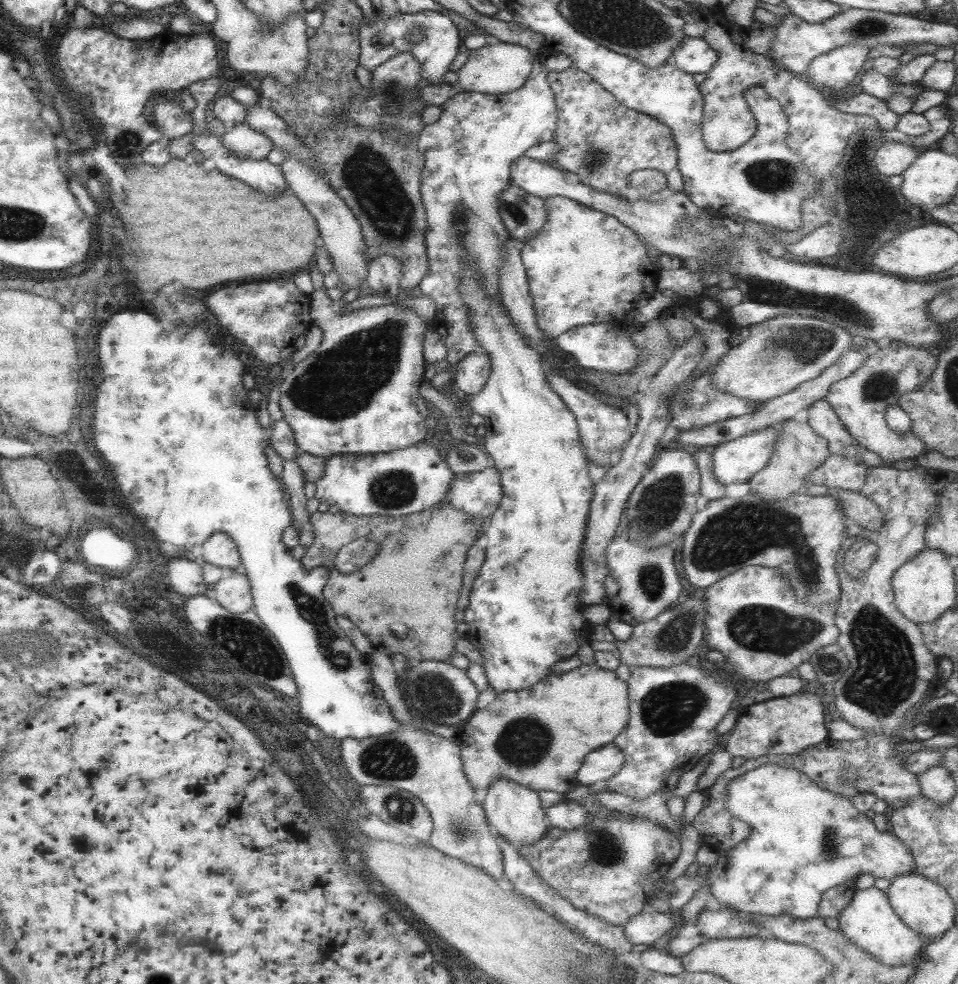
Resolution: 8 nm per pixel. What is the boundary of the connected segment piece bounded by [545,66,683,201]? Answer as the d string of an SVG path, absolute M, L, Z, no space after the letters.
M571 66L559 72L549 71L549 73L547 73L547 84L549 84L551 92L553 92L554 104L556 106L555 130L553 132L553 137L551 138L551 140L552 142L555 142L557 152L555 152L555 154L551 154L551 156L549 156L549 158L547 158L545 162L549 163L549 165L557 167L557 169L559 170L562 170L571 179L575 180L575 182L579 182L585 186L590 186L593 190L619 195L619 197L623 197L623 199L627 199L627 201L635 201L635 199L629 198L627 186L629 174L634 173L638 170L659 170L659 172L663 172L663 174L665 174L665 177L667 178L667 193L682 192L683 177L681 176L679 170L677 170L677 156L675 144L672 138L671 131L665 125L657 122L657 119L635 112L634 110L628 109L622 104L619 104L619 102L617 102L616 98L611 93L601 88L601 86L593 81L592 78L589 78L588 74L585 74L584 72L581 72L581 70L577 70L576 68L573 68Z

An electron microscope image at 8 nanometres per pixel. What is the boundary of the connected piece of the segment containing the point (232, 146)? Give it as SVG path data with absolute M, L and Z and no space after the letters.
M245 122L226 130L220 136L220 140L221 145L238 159L254 161L264 159L273 146L264 134L251 129Z

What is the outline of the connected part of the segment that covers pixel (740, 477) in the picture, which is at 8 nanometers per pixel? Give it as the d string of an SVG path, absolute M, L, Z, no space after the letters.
M769 425L715 445L711 451L714 478L723 486L747 483L771 456L777 425Z

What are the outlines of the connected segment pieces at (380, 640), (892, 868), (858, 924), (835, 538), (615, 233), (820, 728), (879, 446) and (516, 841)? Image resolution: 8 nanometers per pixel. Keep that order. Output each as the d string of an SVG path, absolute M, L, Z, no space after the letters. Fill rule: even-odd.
M437 505L418 513L390 516L351 516L338 511L315 511L309 514L311 523L311 544L305 547L301 564L309 570L315 566L323 566L329 572L322 595L331 607L333 614L347 618L357 626L359 632L368 638L376 650L380 649L388 655L402 654L406 659L418 661L443 662L455 653L456 640L454 614L456 600L462 586L463 562L469 546L475 542L479 534L478 523L469 515L453 509L451 505ZM357 538L367 538L375 542L379 549L371 561L351 574L341 574L333 566L334 556L341 546Z
M763 764L757 766L753 770L749 770L729 780L727 788L725 788L725 808L728 814L731 814L735 821L743 822L749 827L750 833L747 839L739 842L734 848L727 851L717 851L716 863L707 867L706 876L709 877L709 893L711 896L724 907L733 907L739 914L761 914L761 916L777 916L777 914L787 914L789 916L806 919L813 917L817 912L821 895L825 890L833 888L846 882L853 880L861 874L870 874L875 879L884 878L890 879L906 873L911 873L913 868L913 857L911 857L909 850L895 837L893 834L886 831L877 831L874 828L871 820L855 811L852 803L847 798L841 798L839 794L821 790L815 782L811 782L807 776L801 774L799 770L791 770L791 768L783 768L779 764Z
M871 887L866 890L854 889L851 900L837 914L838 931L856 948L883 966L901 966L911 963L923 953L921 935L907 928L894 913L886 891Z
M793 494L783 500L761 500L759 496L709 499L703 510L691 517L689 528L681 536L681 566L685 580L702 592L733 570L744 566L764 566L779 569L791 585L795 599L812 607L838 603L840 588L837 582L835 556L846 536L847 522L838 508L839 501L831 495L811 496Z
M543 198L543 210L547 220L527 242L523 242L520 258L533 301L535 323L548 340L575 327L622 321L626 312L637 307L638 300L648 299L657 290L655 280L659 268L647 258L643 240L622 222L568 198Z
M802 692L788 697L773 697L753 702L739 714L732 732L727 736L725 752L751 760L763 755L792 755L821 742L827 736L821 699L824 695Z
M891 341L883 349L866 356L866 360L847 378L834 382L822 399L829 404L843 428L866 451L876 454L887 466L895 460L912 459L925 450L923 442L909 432L896 433L884 421L885 410L896 406L903 394L916 391L931 377L937 358L918 347Z
M495 778L495 781L491 781L491 786L487 786L482 810L490 834L513 847L533 845L547 833L549 828L545 809L540 805L537 792L523 788L505 778Z

